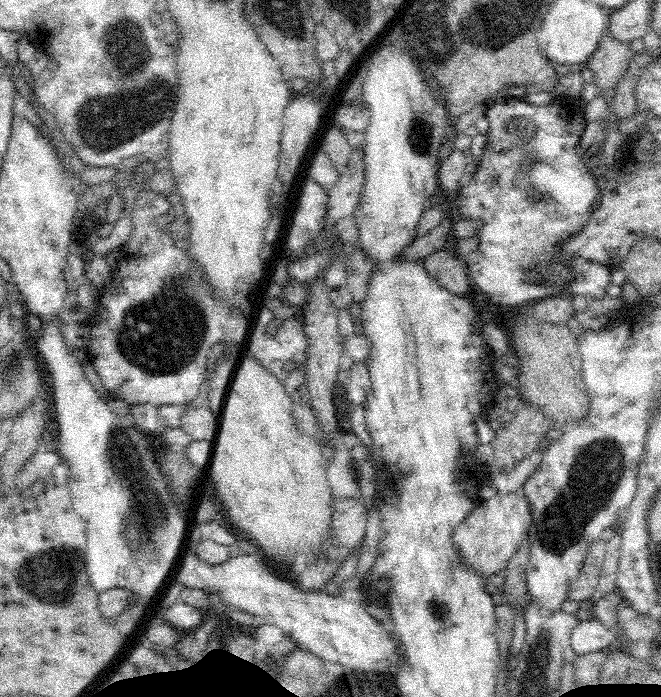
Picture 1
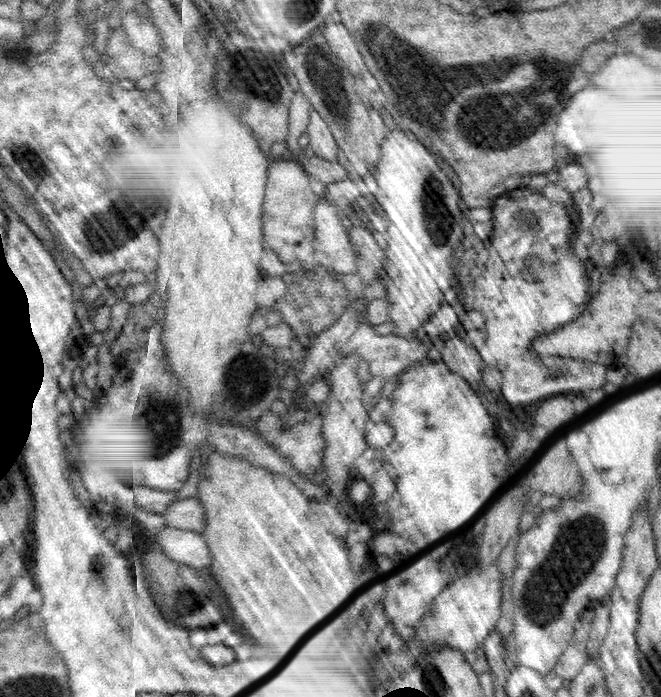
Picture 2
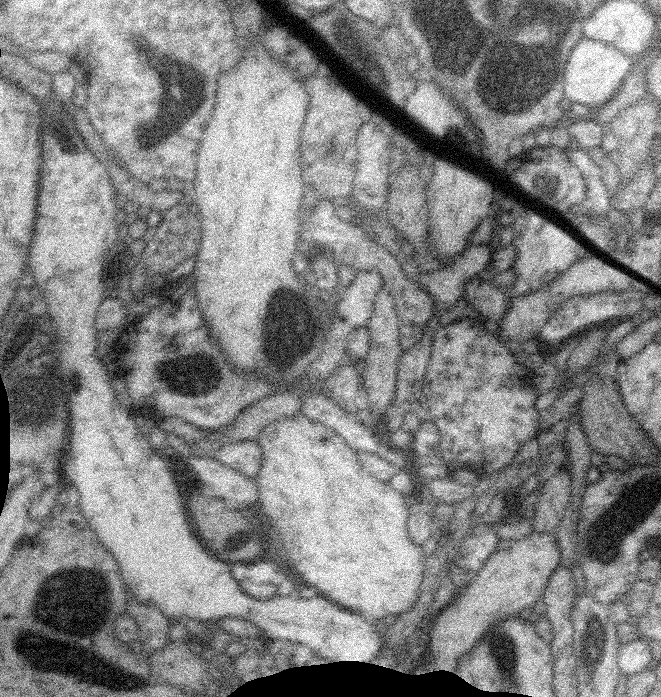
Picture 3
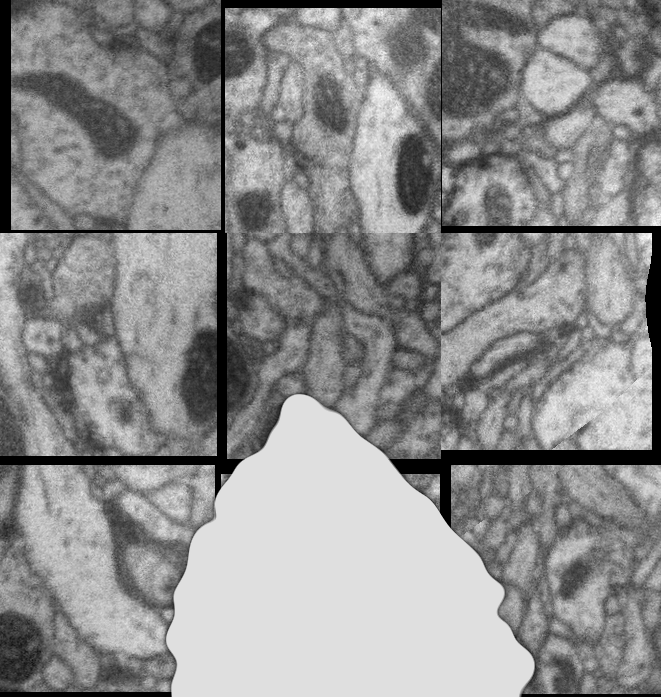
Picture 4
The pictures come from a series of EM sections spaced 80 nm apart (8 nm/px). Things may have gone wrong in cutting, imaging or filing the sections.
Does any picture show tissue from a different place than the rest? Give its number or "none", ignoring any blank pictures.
none

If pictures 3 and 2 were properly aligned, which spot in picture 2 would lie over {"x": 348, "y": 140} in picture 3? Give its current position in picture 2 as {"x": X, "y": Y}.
{"x": 303, "y": 211}

